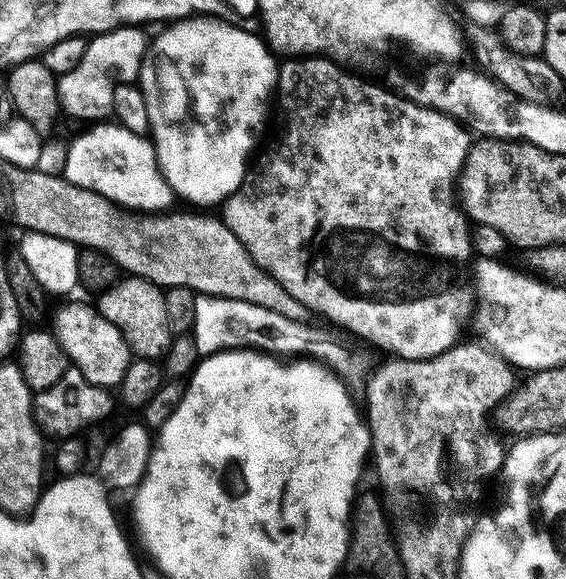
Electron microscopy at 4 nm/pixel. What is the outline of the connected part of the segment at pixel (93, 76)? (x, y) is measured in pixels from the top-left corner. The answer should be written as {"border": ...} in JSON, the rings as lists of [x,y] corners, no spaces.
{"border":[[[120,26],[117,30],[107,30],[105,34],[95,35],[95,37],[89,41],[86,52],[82,52],[82,60],[78,60],[78,64],[74,68],[70,68],[70,72],[59,75],[56,80],[56,91],[58,92],[60,108],[65,115],[68,113],[72,118],[96,118],[92,120],[104,120],[107,119],[104,117],[109,117],[109,115],[112,114],[112,101],[114,100],[114,92],[117,88],[125,84],[135,83],[140,77],[140,65],[144,62],[144,56],[146,53],[146,38],[144,42],[144,34],[142,31],[143,29],[141,29],[140,26]]]}

